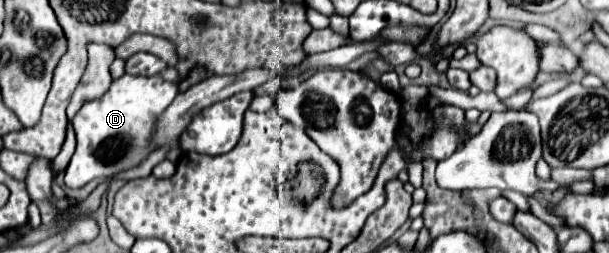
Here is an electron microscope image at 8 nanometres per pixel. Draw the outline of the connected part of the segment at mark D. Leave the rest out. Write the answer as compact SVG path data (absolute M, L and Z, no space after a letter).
M123 75L115 79L101 99L85 103L71 121L77 137L77 149L65 169L65 185L77 189L87 185L91 179L107 179L139 165L151 153L151 135L155 131L157 117L175 97L177 85L161 79L159 75Z

